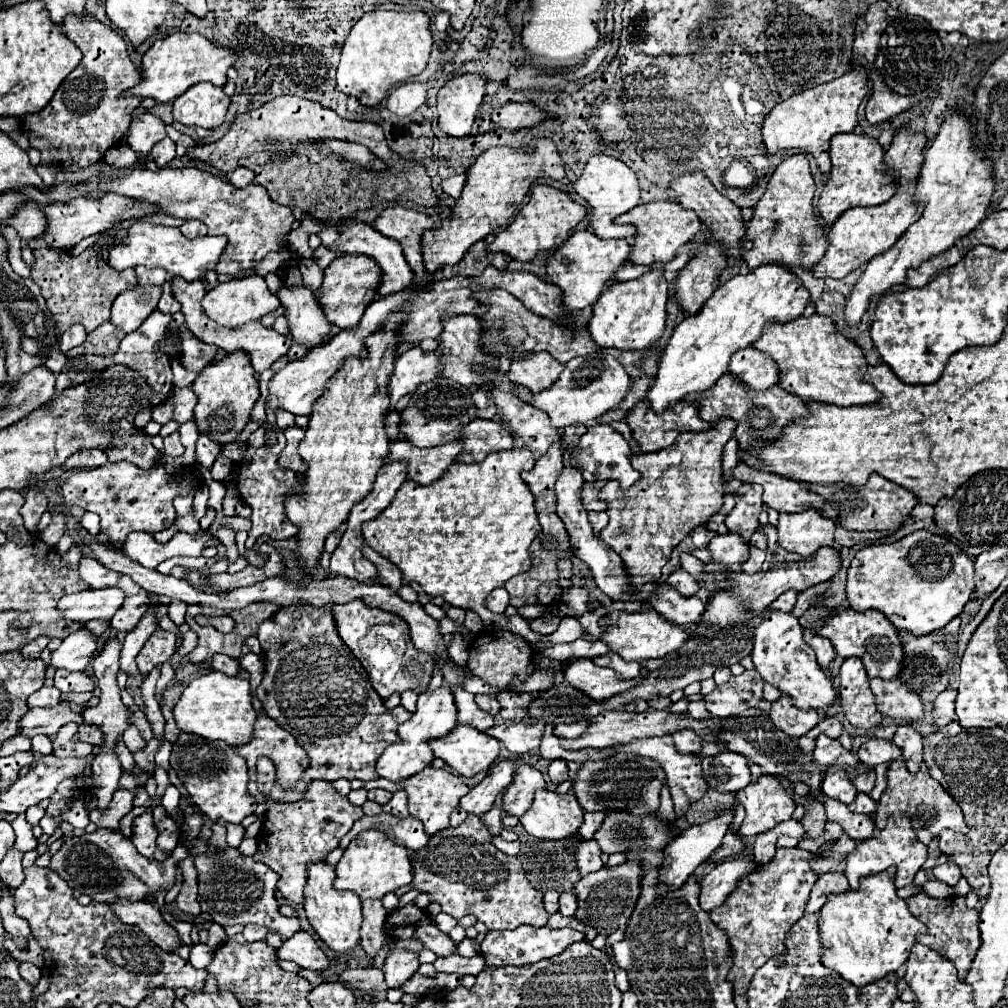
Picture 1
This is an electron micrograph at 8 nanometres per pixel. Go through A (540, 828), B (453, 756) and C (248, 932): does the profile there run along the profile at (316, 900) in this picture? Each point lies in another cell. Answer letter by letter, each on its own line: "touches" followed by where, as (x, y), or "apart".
A: apart
B: apart
C: apart

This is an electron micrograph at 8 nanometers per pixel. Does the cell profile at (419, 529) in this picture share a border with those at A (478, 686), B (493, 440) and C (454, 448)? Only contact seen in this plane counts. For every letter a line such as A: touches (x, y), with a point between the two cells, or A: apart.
A: apart
B: touches (486, 456)
C: touches (435, 480)

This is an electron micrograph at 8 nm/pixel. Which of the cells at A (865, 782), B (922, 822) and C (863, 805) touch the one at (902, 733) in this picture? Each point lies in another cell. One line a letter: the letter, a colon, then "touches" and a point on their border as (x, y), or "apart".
A: apart
B: touches (908, 769)
C: apart

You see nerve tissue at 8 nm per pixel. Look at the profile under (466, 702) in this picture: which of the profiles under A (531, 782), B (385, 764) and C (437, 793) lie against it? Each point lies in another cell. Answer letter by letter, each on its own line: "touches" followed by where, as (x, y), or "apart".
A: apart
B: touches (454, 704)
C: apart

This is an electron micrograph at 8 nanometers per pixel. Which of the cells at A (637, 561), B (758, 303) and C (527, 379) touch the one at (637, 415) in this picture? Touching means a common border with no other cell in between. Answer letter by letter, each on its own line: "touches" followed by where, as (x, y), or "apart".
A: touches (674, 441)
B: touches (659, 412)
C: apart

